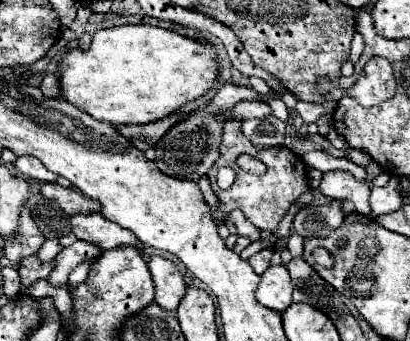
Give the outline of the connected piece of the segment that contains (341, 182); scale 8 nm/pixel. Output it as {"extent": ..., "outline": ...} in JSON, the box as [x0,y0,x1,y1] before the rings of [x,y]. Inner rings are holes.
{"extent":[319,171,371,217],"outline":[[[327,171],[323,173],[319,191],[325,197],[333,199],[349,199],[355,203],[355,210],[365,217],[371,216],[369,207],[369,191],[371,191],[371,179],[367,183],[359,183],[351,173],[347,171]]]}

